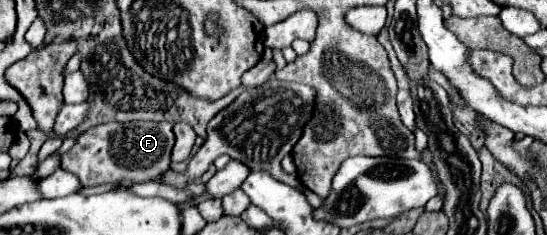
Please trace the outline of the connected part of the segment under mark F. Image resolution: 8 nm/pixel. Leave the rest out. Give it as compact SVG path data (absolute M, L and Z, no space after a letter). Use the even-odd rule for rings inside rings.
M108 122L92 126L82 132L76 146L62 154L60 168L72 172L80 178L82 186L98 186L98 184L116 184L122 180L130 182L148 182L156 176L164 174L170 168L170 152L174 146L174 132L170 122Z

